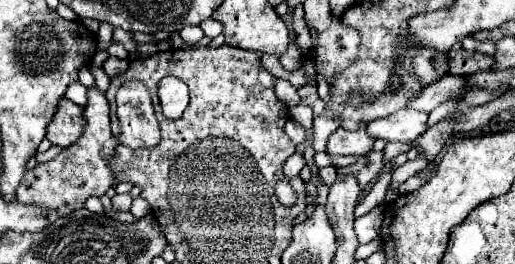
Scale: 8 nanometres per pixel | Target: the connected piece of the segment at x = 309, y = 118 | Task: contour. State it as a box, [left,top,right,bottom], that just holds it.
[289,105,313,137]

